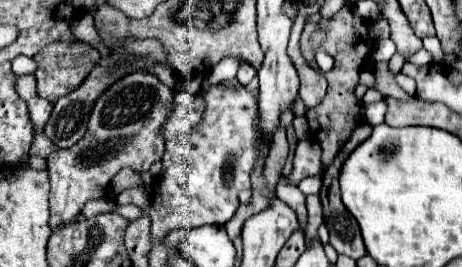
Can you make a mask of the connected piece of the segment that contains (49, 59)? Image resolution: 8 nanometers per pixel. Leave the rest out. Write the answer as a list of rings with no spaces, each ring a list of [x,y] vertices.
[[[73,43],[73,45],[61,45],[61,47],[55,47],[51,45],[49,47],[49,53],[43,51],[43,53],[37,53],[35,55],[35,63],[37,63],[37,95],[55,103],[59,97],[67,95],[69,91],[77,89],[83,79],[89,75],[89,71],[95,67],[95,63],[99,61],[99,51],[93,49],[91,45],[87,43]]]

